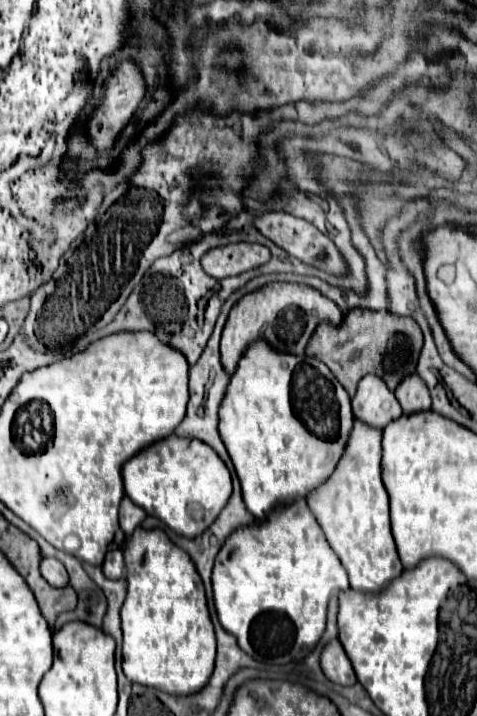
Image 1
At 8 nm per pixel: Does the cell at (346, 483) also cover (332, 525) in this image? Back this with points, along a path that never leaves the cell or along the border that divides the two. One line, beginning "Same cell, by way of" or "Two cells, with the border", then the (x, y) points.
Same cell, by way of (341, 504)

